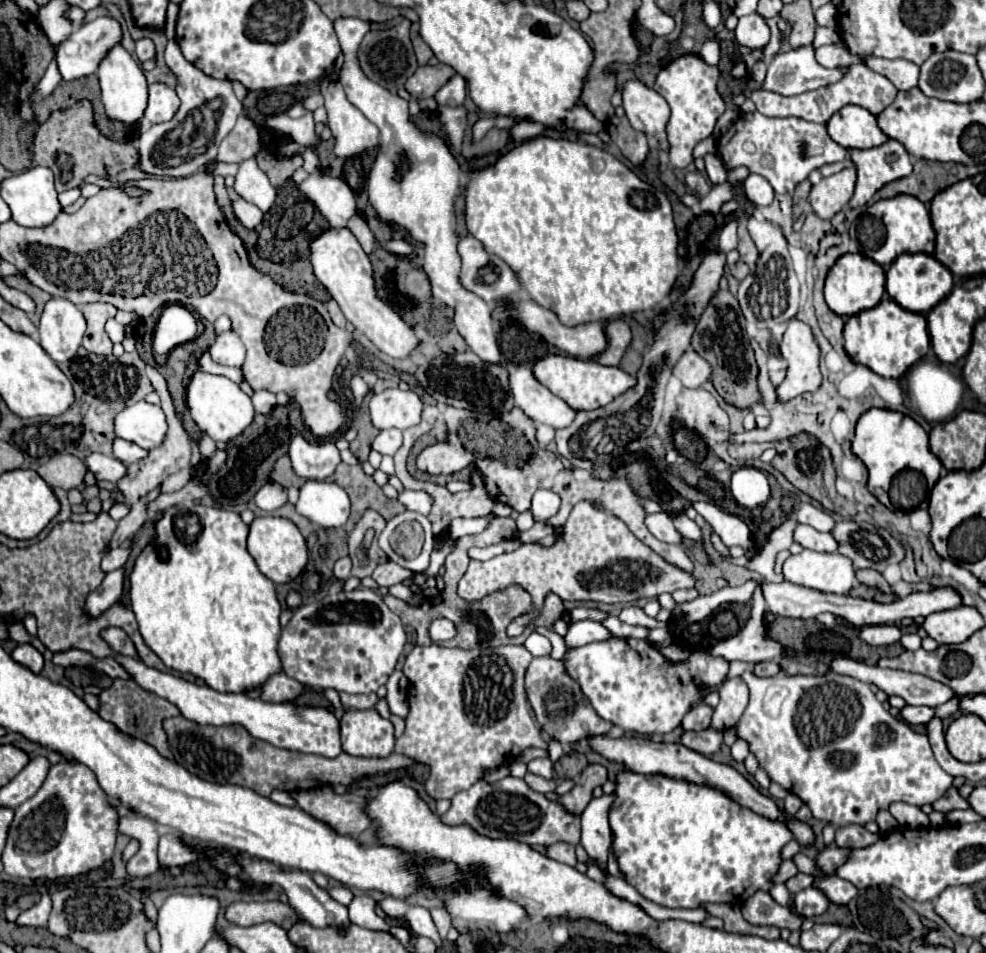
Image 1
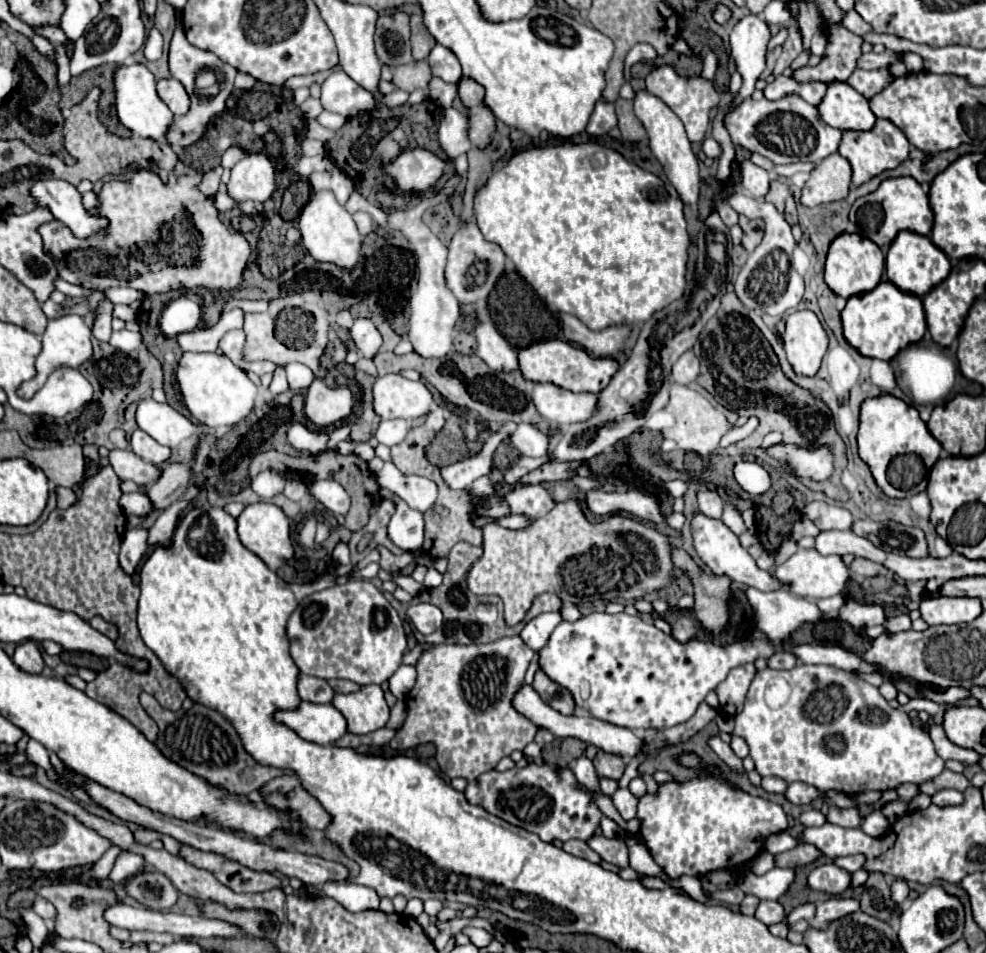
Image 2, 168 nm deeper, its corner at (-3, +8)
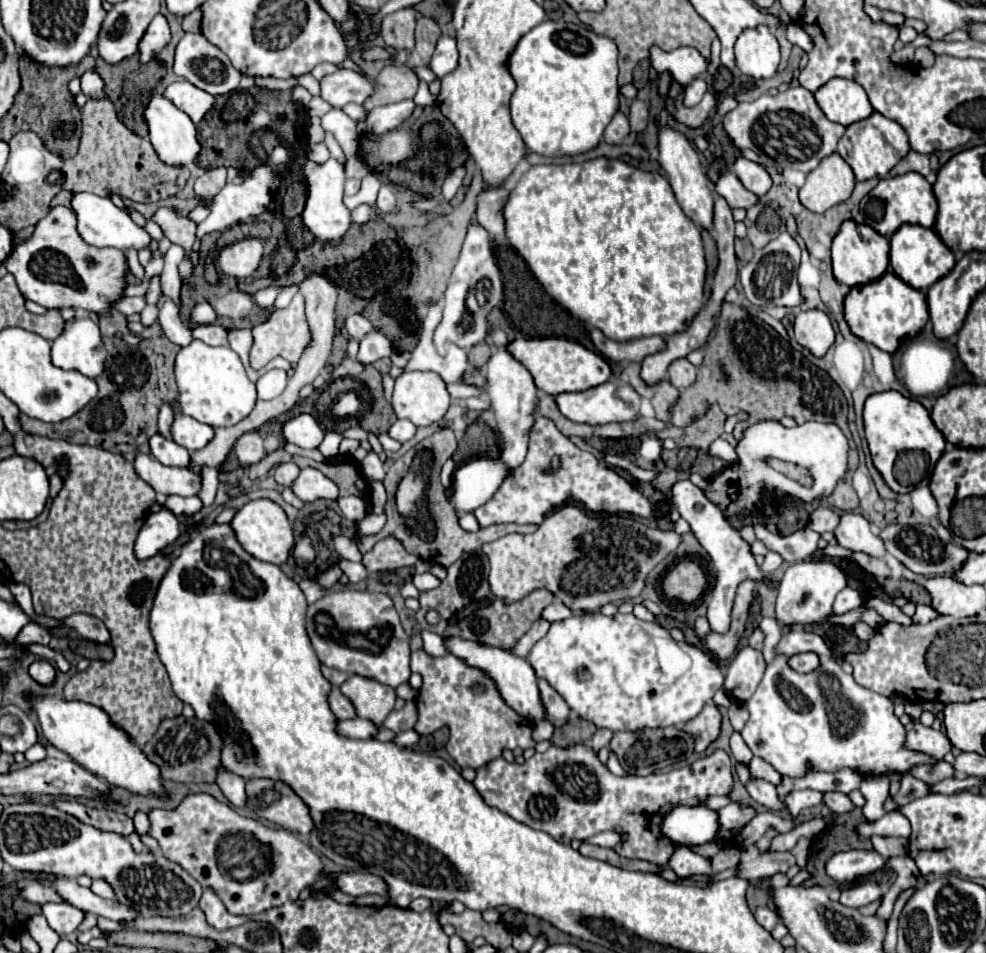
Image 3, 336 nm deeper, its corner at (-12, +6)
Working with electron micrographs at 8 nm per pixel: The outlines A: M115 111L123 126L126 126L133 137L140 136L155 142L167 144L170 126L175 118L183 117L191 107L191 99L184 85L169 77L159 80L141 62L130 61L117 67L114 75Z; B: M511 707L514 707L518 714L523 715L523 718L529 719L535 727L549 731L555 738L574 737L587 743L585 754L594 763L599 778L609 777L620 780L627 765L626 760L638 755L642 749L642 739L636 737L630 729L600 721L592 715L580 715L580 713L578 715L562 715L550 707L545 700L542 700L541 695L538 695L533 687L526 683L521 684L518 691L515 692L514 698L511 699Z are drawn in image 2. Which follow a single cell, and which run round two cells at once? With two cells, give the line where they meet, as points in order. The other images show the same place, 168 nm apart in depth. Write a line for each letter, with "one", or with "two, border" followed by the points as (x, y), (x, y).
A: two, border (157, 80), (157, 95), (175, 117)
B: two, border (587, 745), (594, 744), (606, 752), (619, 754), (625, 760)

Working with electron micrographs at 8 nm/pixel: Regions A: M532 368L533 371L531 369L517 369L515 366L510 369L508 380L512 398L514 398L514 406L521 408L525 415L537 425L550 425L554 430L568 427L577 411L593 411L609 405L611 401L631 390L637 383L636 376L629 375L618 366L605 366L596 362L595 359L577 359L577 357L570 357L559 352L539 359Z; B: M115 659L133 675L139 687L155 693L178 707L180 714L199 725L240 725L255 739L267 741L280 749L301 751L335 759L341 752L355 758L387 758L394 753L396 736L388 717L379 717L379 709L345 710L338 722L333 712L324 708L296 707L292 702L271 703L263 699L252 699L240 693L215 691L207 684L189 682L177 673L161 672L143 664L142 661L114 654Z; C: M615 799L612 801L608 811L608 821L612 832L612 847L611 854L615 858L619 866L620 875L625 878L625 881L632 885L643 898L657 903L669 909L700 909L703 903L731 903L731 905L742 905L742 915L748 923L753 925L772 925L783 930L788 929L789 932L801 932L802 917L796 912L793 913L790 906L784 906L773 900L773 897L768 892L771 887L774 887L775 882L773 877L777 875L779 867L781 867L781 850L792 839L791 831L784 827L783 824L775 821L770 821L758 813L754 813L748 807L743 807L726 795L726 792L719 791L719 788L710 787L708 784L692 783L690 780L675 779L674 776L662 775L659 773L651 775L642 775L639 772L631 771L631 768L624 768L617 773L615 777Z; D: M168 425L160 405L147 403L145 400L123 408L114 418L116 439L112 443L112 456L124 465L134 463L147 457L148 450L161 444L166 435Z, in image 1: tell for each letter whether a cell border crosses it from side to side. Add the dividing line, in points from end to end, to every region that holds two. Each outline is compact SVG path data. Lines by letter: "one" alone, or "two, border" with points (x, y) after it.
A: two, border (533, 371), (533, 374), (543, 384), (559, 396), (575, 412)
B: two, border (340, 722), (339, 740), (342, 751)
C: two, border (767, 892), (757, 890), (742, 903)
D: two, border (116, 438), (125, 438), (147, 450)

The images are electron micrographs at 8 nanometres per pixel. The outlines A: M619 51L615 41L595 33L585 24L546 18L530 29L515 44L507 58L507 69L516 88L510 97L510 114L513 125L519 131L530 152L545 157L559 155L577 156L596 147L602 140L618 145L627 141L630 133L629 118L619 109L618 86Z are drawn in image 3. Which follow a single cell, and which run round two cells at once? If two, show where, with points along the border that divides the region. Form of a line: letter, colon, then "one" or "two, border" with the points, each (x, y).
A: two, border (618, 110), (606, 124), (602, 132), (602, 139)

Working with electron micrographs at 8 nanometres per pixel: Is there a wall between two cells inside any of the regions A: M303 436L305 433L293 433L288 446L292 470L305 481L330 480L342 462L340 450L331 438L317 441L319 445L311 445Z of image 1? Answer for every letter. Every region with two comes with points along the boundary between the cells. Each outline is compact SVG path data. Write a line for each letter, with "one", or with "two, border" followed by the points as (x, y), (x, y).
A: one

